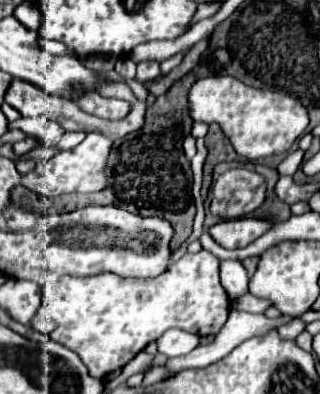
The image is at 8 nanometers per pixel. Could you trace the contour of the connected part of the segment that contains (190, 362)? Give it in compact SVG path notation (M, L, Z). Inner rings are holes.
M232 310L226 324L222 326L218 336L210 344L198 346L194 352L190 352L182 358L168 358L166 368L170 372L180 372L186 368L206 368L206 366L222 360L224 356L228 356L244 340L248 340L252 336L262 336L268 330L286 324L288 320L292 320L292 318L282 316L278 320L270 320L262 314L248 314L248 312Z

